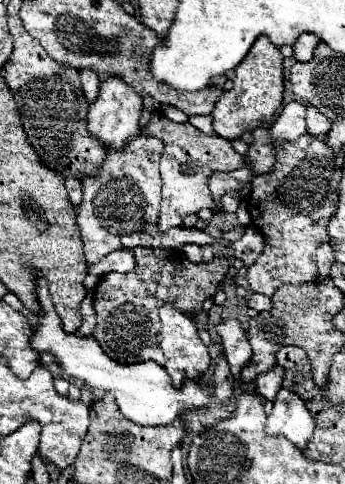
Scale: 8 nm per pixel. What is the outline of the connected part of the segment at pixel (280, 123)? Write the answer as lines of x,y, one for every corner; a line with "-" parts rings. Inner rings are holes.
290,102
280,112
278,120
270,128
270,138
274,142
290,142
306,134
306,106
300,102

